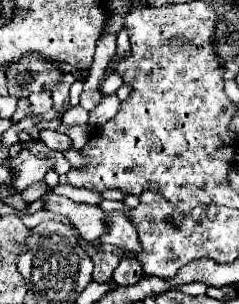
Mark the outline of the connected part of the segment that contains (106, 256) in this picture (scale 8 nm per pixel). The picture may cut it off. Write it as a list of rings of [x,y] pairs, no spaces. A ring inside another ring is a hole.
[[[76,233],[76,237],[78,237],[80,245],[86,249],[86,253],[88,253],[88,255],[92,257],[92,261],[94,261],[92,281],[96,281],[96,283],[108,283],[108,281],[112,281],[112,273],[114,273],[116,265],[120,263],[120,257],[114,255],[114,253],[100,253],[100,251],[96,251],[94,247],[90,247],[78,233]]]

